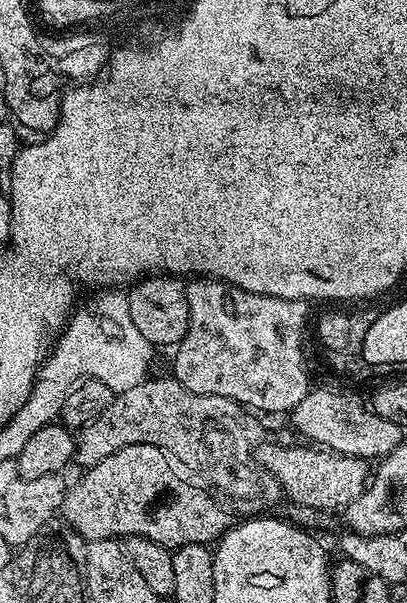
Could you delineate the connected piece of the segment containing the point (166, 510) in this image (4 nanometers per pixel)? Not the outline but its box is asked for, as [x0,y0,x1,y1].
[62,445,230,551]

